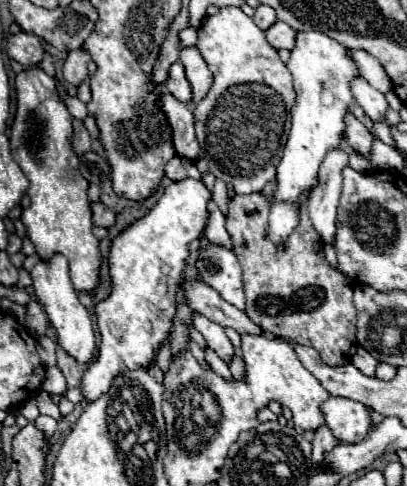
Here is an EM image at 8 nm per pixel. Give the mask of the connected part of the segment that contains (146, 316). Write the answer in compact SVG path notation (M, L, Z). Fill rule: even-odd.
M202 179L172 183L146 217L134 221L114 239L110 249L112 293L106 301L96 305L100 349L80 385L86 401L96 401L104 395L118 375L148 369L164 339L170 335L176 319L176 293L190 255L188 247L206 229L210 199L212 191L206 189Z

